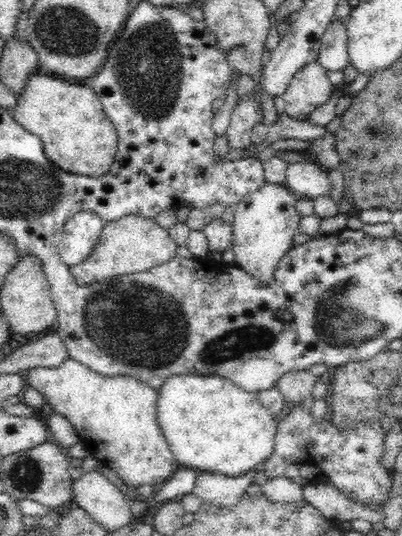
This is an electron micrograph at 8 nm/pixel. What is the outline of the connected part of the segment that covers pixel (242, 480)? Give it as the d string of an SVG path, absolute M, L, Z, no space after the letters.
M257 463L249 471L237 476L198 471L192 494L203 498L205 503L211 503L216 507L230 507L237 504L237 501L244 495L261 466L262 464Z

